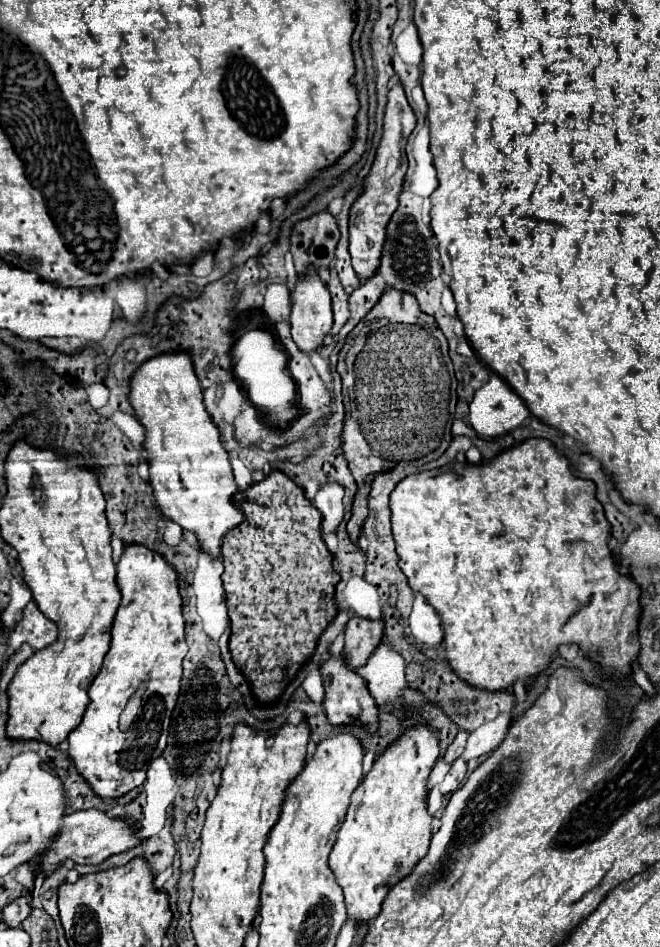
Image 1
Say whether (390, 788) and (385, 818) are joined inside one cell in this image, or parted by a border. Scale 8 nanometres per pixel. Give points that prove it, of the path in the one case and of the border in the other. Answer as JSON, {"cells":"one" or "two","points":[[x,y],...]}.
{"cells":"one","points":[[392,803]]}

